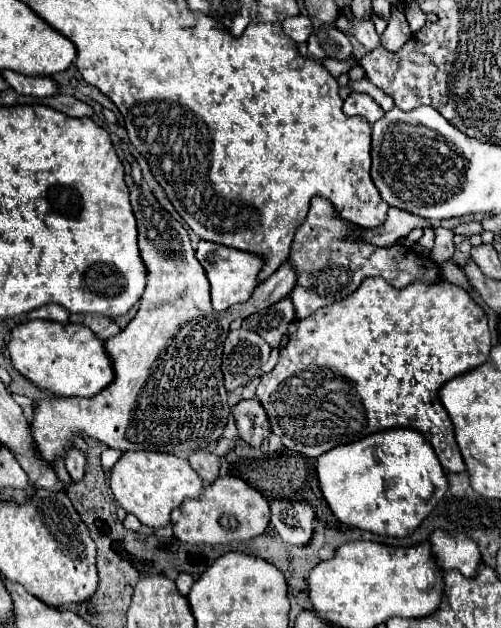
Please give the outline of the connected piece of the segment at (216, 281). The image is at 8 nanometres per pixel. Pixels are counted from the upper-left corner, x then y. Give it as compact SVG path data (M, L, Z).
M199 241L197 245L197 259L203 265L207 279L211 283L211 301L215 311L225 311L235 303L245 303L251 299L253 289L257 287L257 277L261 267L265 265L265 259L259 255L253 255L249 251L237 251L233 247L209 243L209 241Z

